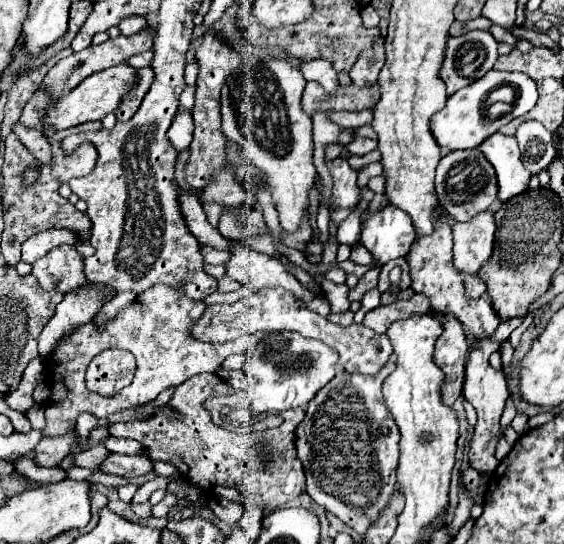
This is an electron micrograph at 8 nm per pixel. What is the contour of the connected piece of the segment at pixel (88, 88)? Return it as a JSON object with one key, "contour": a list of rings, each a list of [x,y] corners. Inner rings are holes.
{"contour":[[[116,64],[116,66],[110,66],[102,72],[96,72],[94,76],[88,76],[82,84],[78,84],[68,96],[64,96],[62,100],[56,100],[54,102],[56,108],[48,114],[48,118],[44,122],[54,126],[56,130],[64,130],[64,128],[84,124],[84,122],[102,120],[106,114],[116,112],[122,98],[126,94],[130,94],[132,88],[136,86],[136,80],[138,80],[138,70],[130,64]]]}

